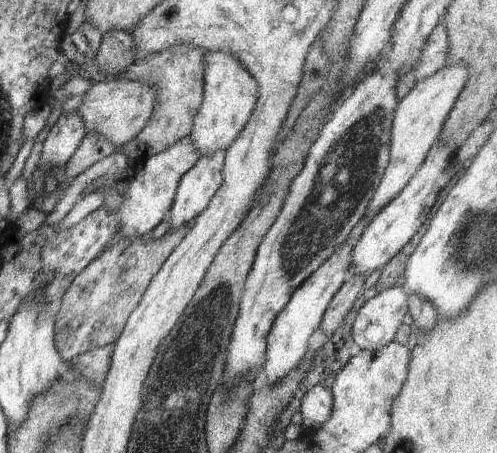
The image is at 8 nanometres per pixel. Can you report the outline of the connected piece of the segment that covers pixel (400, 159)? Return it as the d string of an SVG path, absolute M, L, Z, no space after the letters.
M465 63L445 65L441 70L426 76L398 102L390 132L390 161L384 170L366 213L379 212L388 205L415 176L418 168L433 144L441 138L444 124L449 113L456 105L457 99L468 79L468 66Z

